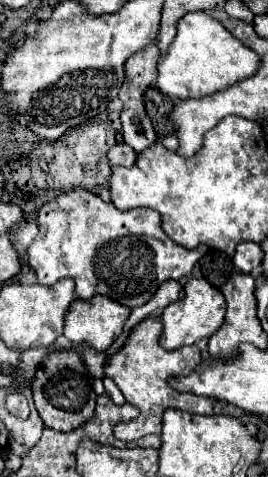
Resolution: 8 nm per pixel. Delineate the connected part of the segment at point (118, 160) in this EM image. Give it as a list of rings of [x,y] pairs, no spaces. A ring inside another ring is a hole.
[[[121,142],[121,144],[115,144],[109,154],[107,154],[111,166],[133,166],[135,164],[135,158],[137,158],[137,152],[133,152],[133,148],[129,148],[129,144]]]

